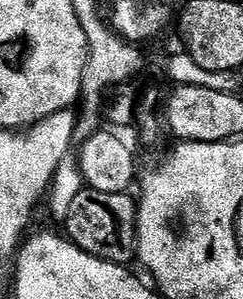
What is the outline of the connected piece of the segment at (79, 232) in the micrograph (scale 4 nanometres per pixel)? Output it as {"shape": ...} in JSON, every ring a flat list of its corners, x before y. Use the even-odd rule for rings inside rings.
{"shape":[[83,189,64,218,65,238,84,253,95,255,109,263,129,264,136,255,136,203,126,193,100,193]]}

